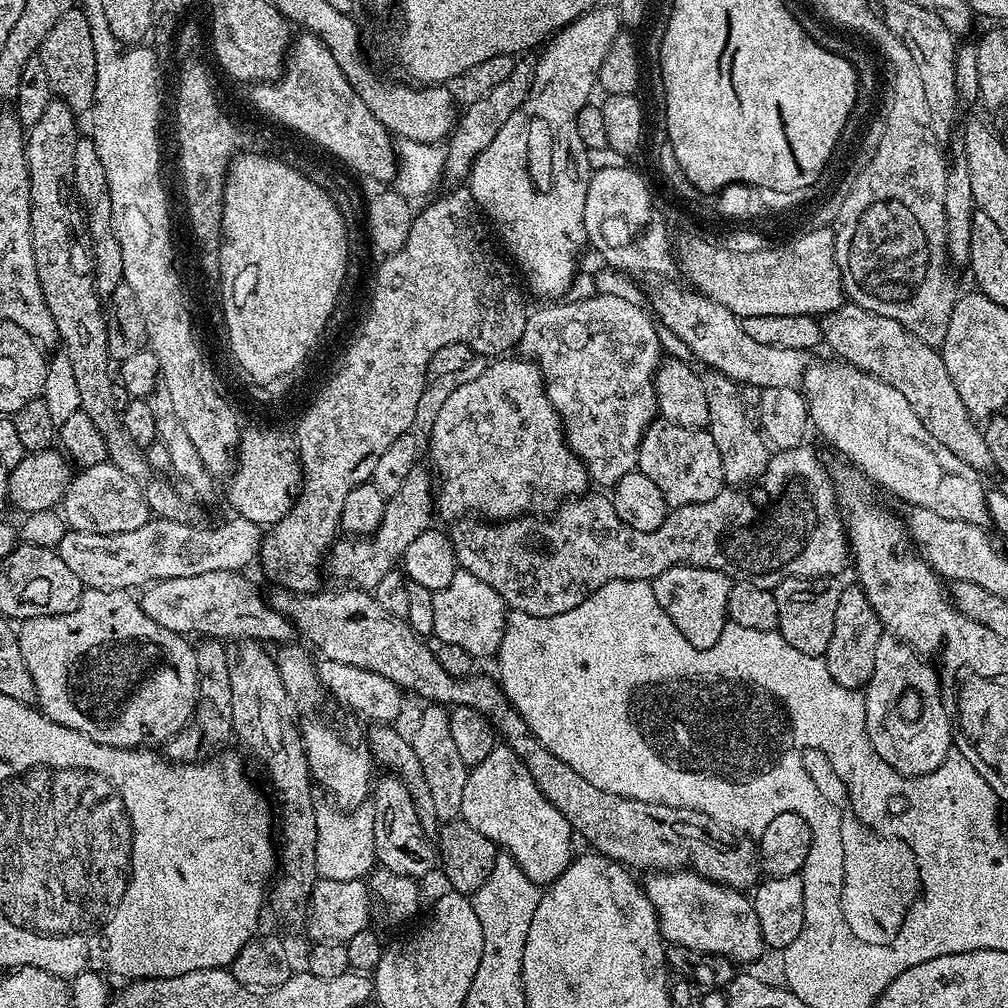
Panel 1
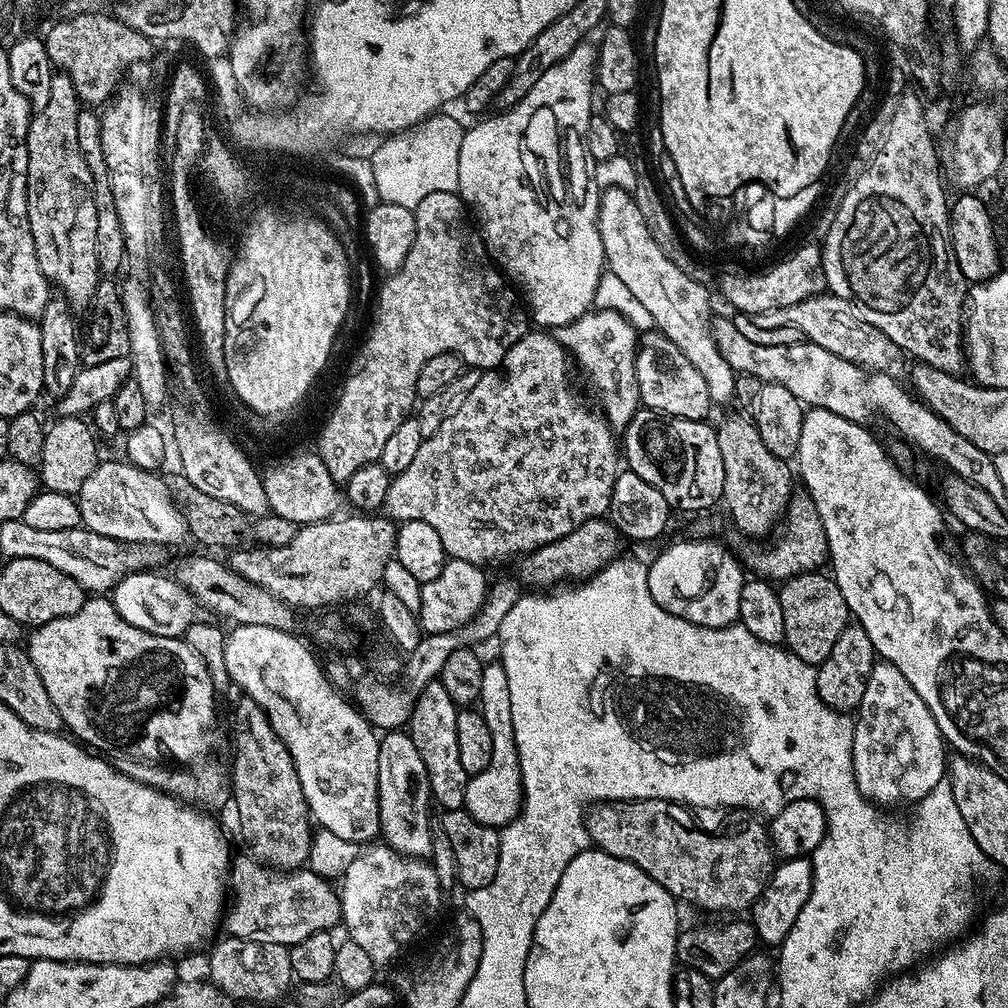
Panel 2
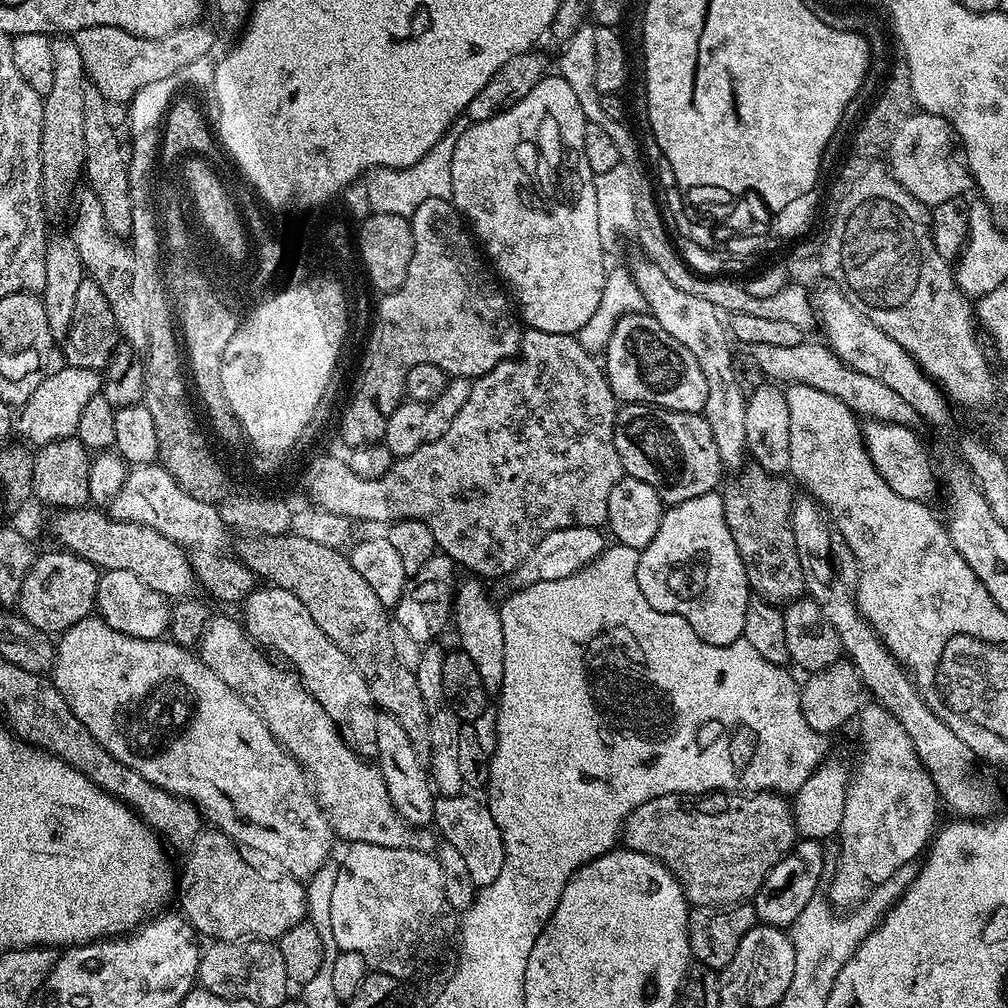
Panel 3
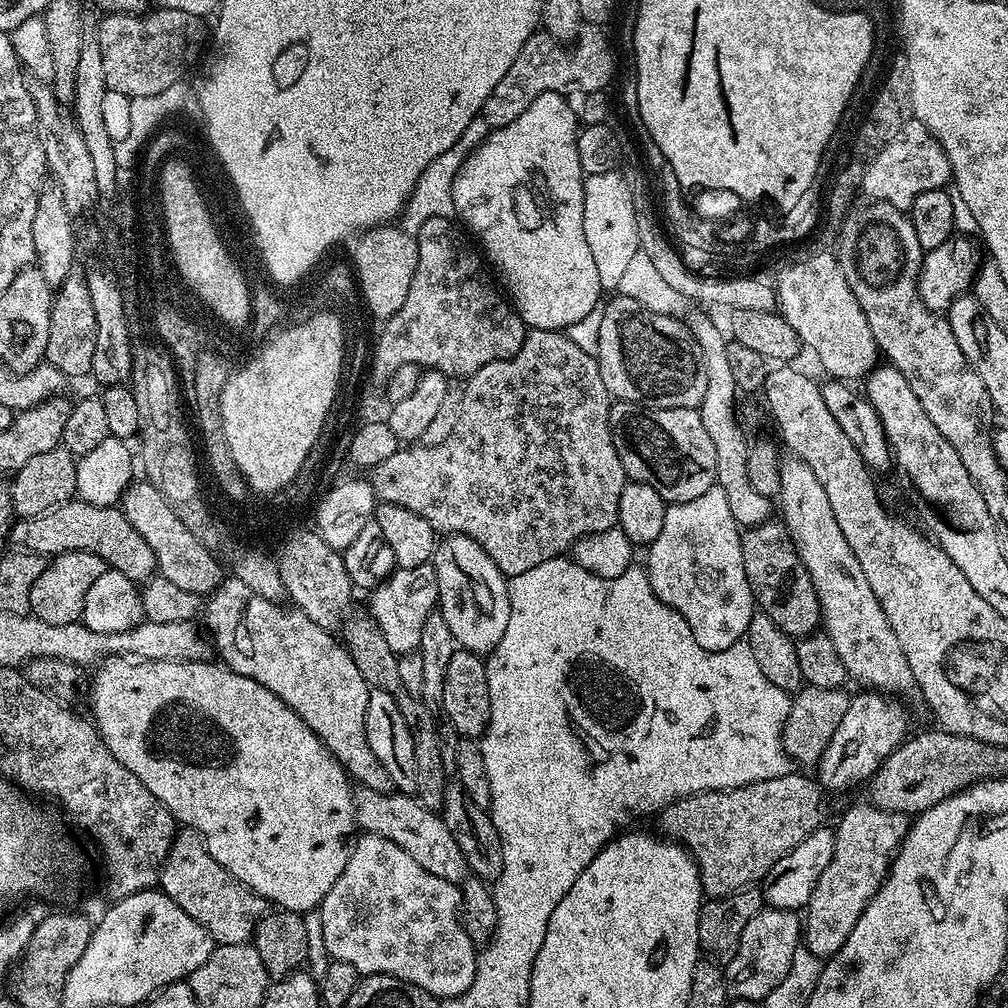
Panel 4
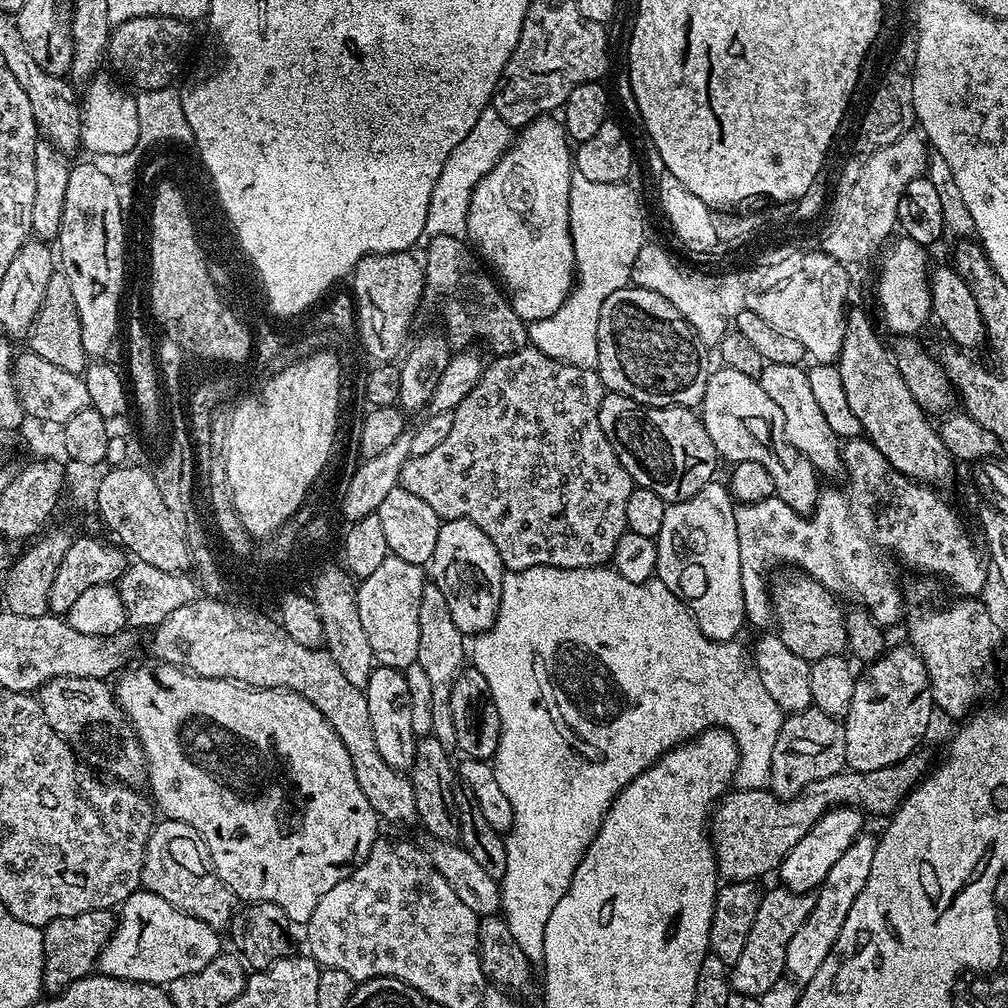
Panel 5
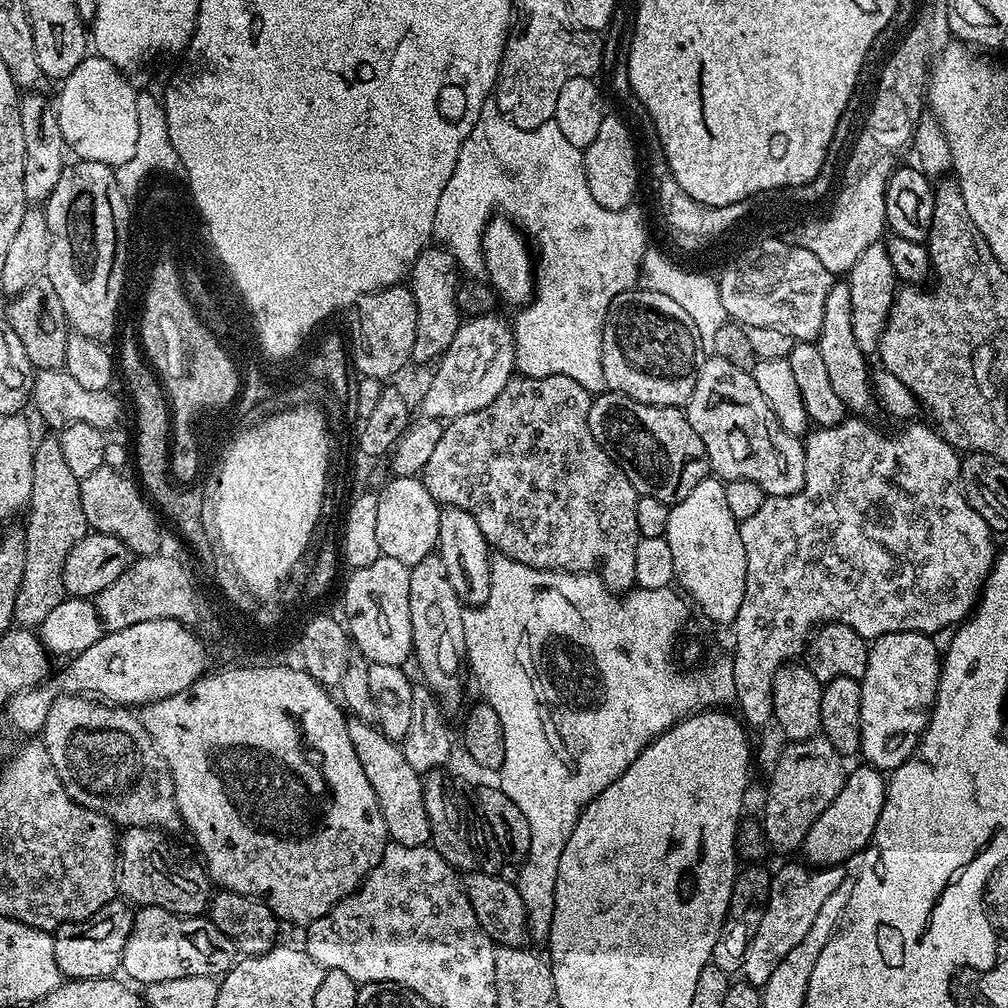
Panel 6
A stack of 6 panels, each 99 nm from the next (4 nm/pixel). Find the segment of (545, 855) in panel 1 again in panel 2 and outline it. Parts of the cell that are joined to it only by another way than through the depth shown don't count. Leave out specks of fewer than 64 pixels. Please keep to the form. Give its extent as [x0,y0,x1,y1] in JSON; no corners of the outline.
[463,662,522,830]

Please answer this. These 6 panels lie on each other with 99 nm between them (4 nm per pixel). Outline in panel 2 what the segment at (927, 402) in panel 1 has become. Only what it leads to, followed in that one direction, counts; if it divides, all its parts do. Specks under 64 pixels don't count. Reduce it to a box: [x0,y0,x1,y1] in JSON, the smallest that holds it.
[752,294,902,372]

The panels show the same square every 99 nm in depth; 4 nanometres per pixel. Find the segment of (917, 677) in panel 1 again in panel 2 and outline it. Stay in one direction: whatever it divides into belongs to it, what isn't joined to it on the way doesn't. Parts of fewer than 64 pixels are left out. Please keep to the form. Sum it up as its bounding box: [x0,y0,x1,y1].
[852,662,946,806]

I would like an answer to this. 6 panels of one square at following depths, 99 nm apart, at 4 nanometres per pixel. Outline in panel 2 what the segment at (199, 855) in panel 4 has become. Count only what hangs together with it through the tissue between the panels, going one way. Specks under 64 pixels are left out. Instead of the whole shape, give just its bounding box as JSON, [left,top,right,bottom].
[226,854,341,946]

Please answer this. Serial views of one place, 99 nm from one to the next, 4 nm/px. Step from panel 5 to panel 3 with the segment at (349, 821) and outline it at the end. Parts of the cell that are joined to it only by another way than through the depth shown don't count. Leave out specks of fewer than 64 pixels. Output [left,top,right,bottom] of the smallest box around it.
[50,615,334,882]

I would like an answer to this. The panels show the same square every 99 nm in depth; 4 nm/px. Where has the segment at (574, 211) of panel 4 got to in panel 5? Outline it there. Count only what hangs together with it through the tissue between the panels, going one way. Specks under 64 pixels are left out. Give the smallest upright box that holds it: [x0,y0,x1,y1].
[466,116,576,322]

